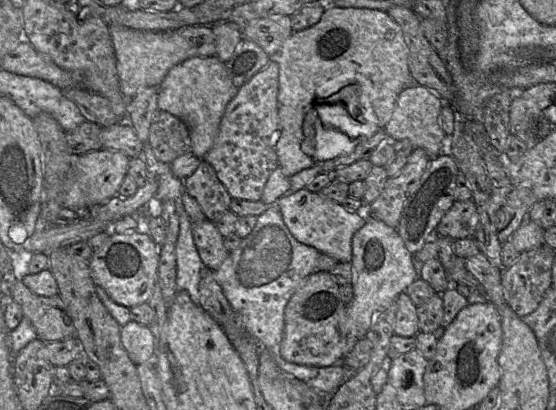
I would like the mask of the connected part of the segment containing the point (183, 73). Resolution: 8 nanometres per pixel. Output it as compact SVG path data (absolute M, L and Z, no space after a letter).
M216 55L191 57L169 70L159 86L157 107L186 123L190 132L191 152L202 159L212 148L226 106L238 90L226 64Z

